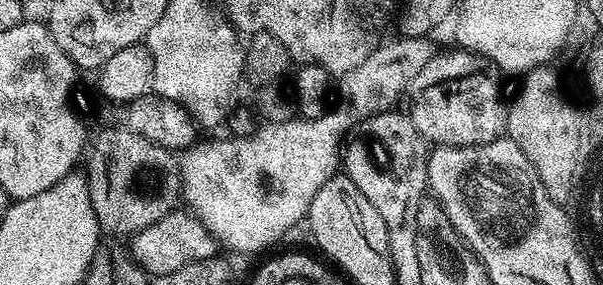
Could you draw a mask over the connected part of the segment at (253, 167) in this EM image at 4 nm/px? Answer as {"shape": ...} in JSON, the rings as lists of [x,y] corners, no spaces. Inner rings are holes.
{"shape":[[[388,37],[380,41],[362,64],[357,64],[341,76],[343,99],[339,107],[328,109],[319,118],[302,119],[298,116],[290,120],[271,120],[260,128],[252,129],[248,138],[226,136],[216,142],[203,142],[190,147],[181,158],[181,177],[183,179],[182,197],[187,198],[186,205],[191,207],[212,235],[231,250],[240,250],[243,254],[255,254],[258,250],[270,251],[275,241],[290,226],[301,223],[307,217],[307,210],[313,204],[313,196],[330,178],[336,177],[341,166],[341,143],[348,132],[357,123],[370,114],[382,114],[390,111],[399,97],[408,93],[412,80],[434,58],[437,47],[430,37],[404,38]]]}

